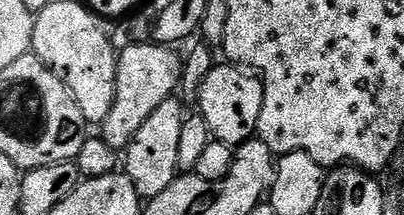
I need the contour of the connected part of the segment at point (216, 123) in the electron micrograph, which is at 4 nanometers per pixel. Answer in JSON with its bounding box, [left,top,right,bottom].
[198,64,264,147]

